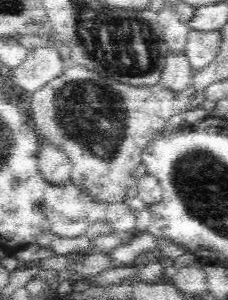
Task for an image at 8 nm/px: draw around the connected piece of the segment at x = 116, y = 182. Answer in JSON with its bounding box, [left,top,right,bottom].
[31,62,205,204]

